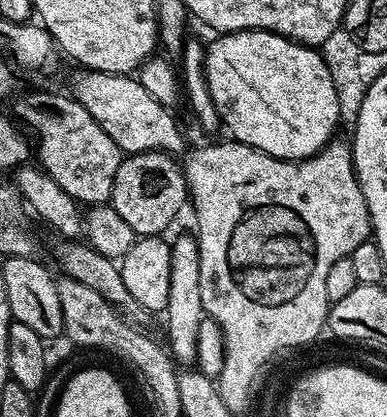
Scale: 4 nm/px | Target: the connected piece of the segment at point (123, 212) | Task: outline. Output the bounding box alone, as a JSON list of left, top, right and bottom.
[110,152,186,237]

